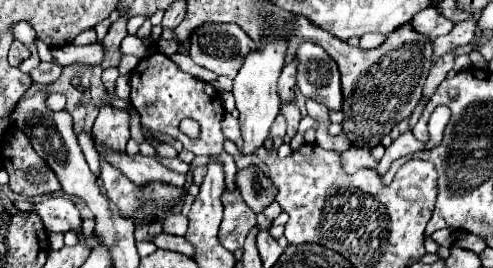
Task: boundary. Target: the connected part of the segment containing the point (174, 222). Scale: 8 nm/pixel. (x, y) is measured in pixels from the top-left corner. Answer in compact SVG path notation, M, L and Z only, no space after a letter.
M169 214L163 220L163 232L175 234L175 236L185 236L185 232L187 232L187 216L185 214Z

